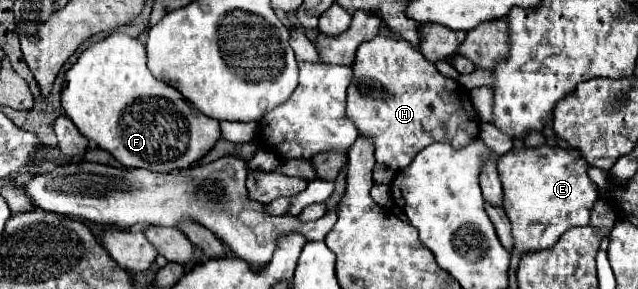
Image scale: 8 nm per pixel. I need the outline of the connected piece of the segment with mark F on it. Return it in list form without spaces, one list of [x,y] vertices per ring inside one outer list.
[[[114,32],[108,38],[90,44],[80,54],[76,64],[64,76],[60,102],[64,114],[74,122],[78,132],[110,152],[126,168],[146,168],[156,172],[190,168],[190,164],[196,164],[220,140],[218,120],[196,112],[176,88],[156,80],[146,66],[144,44],[122,32]]]

